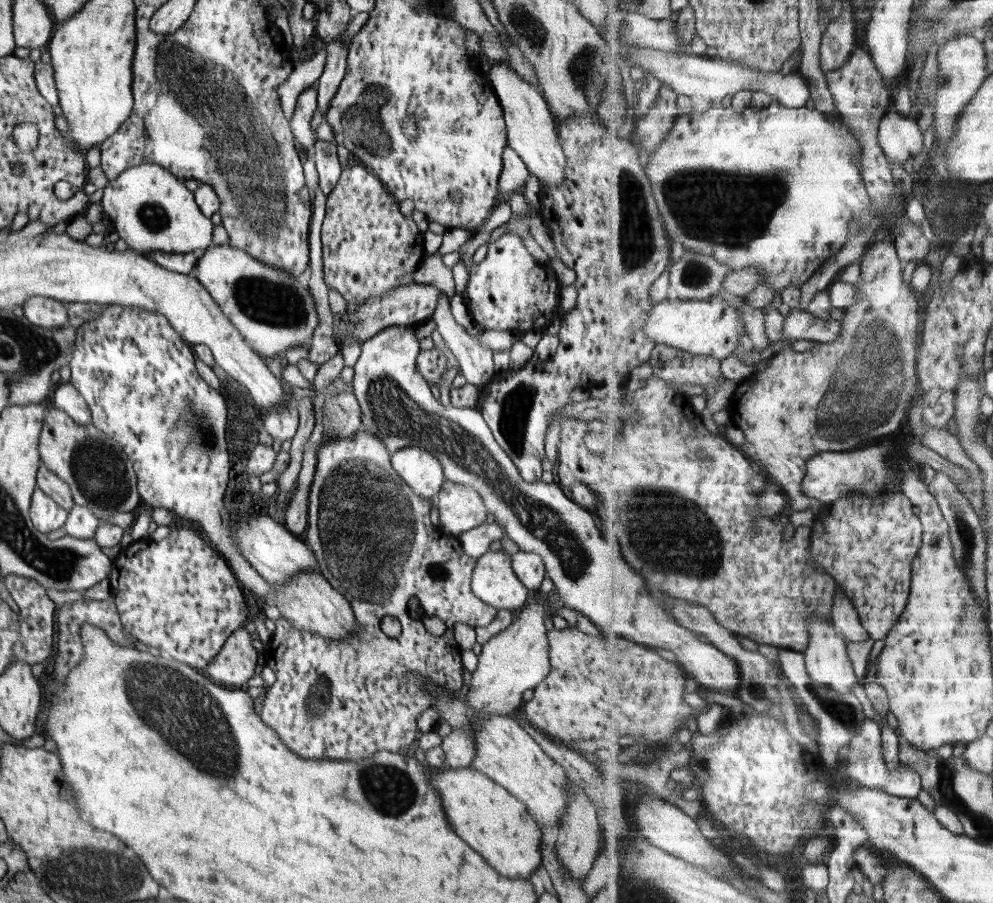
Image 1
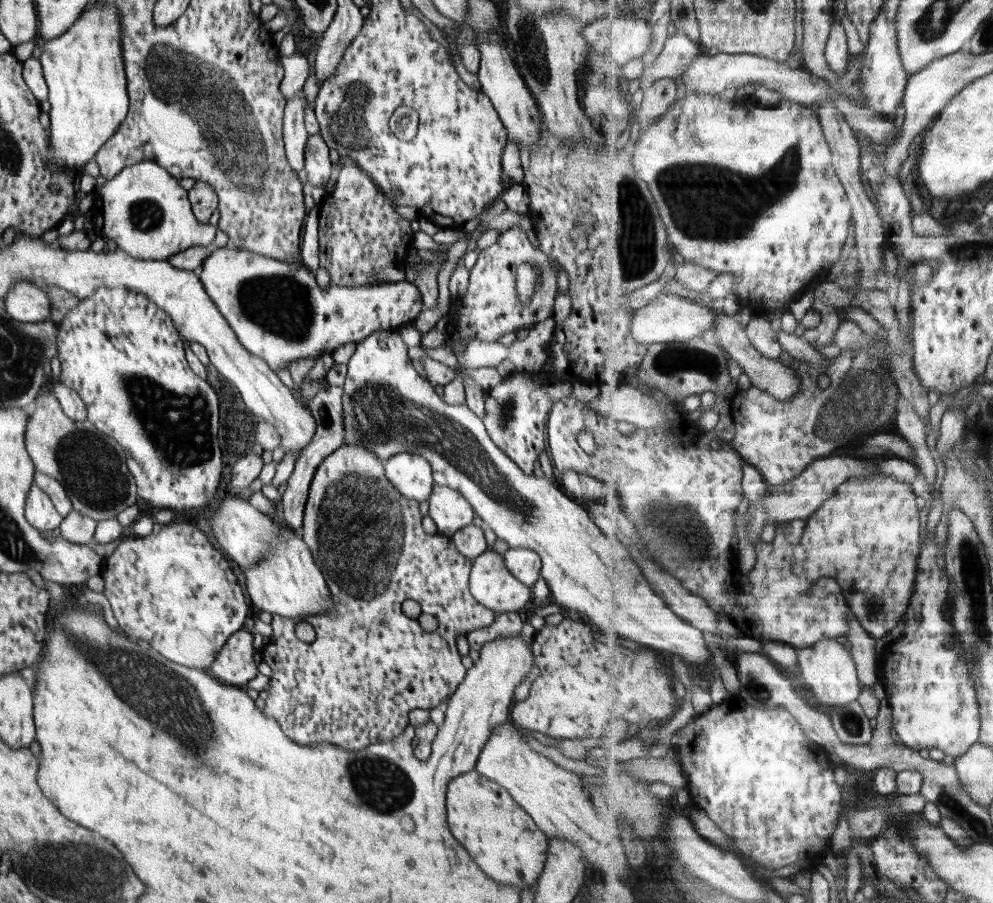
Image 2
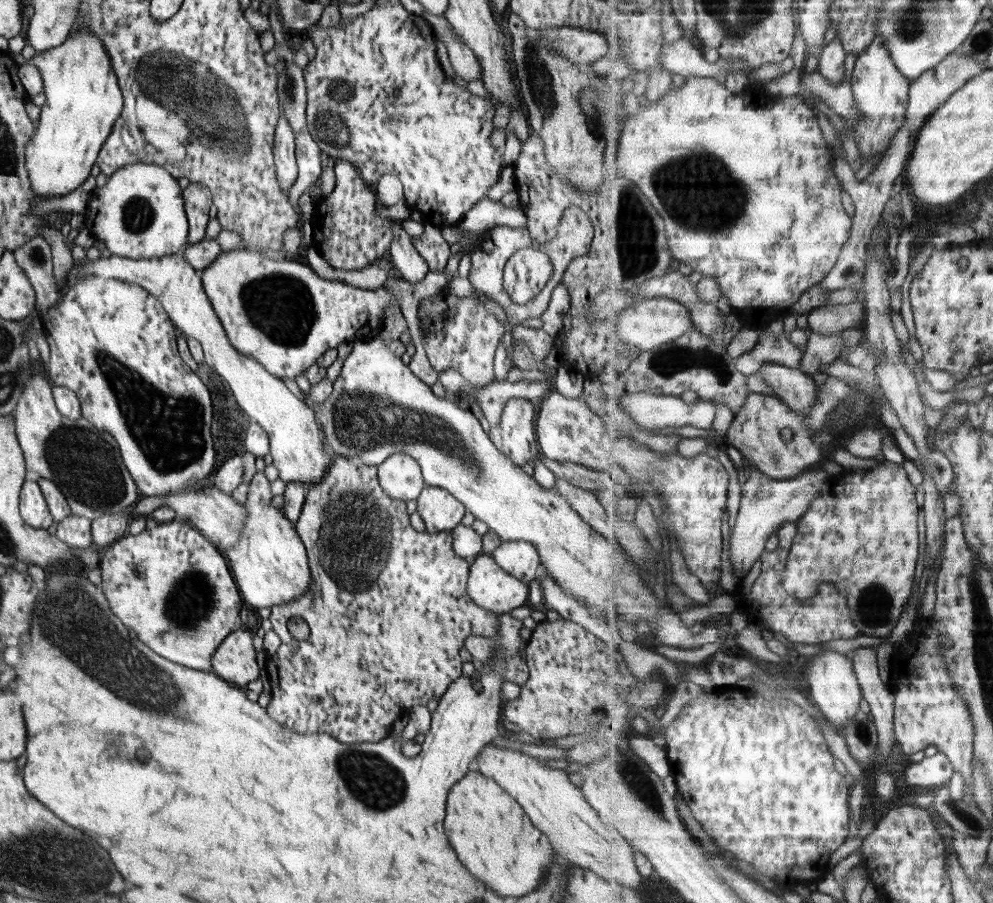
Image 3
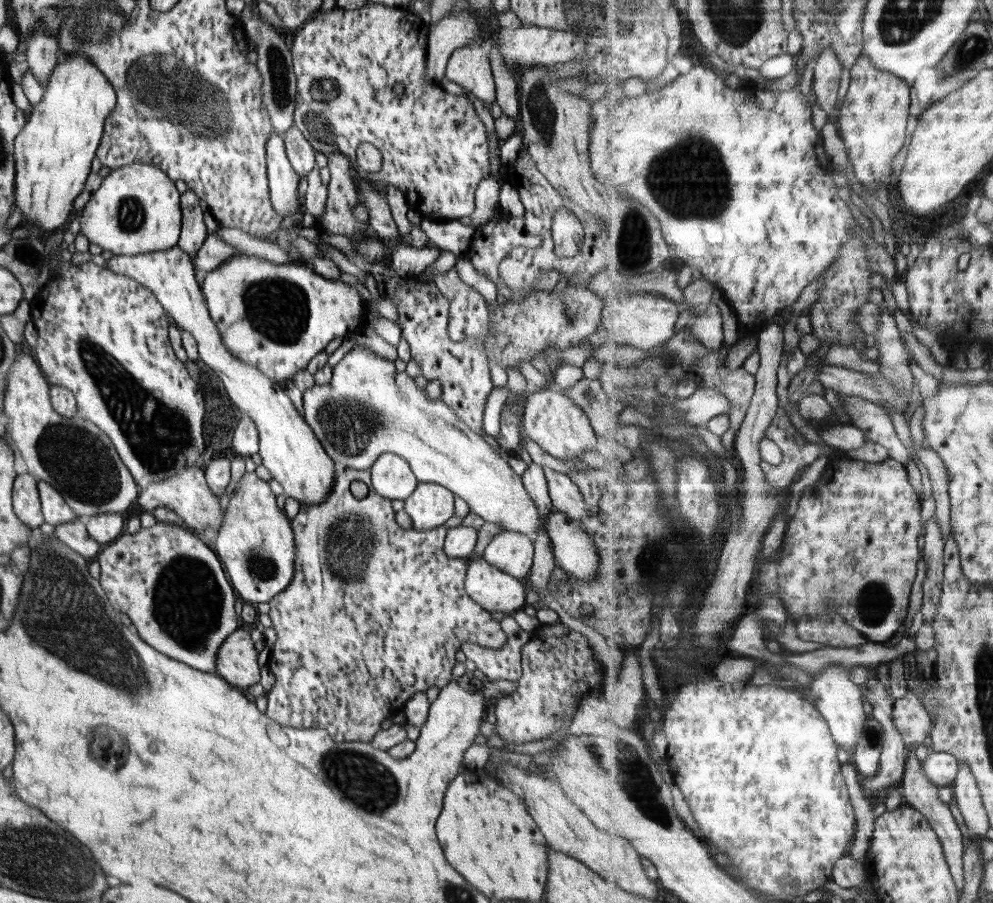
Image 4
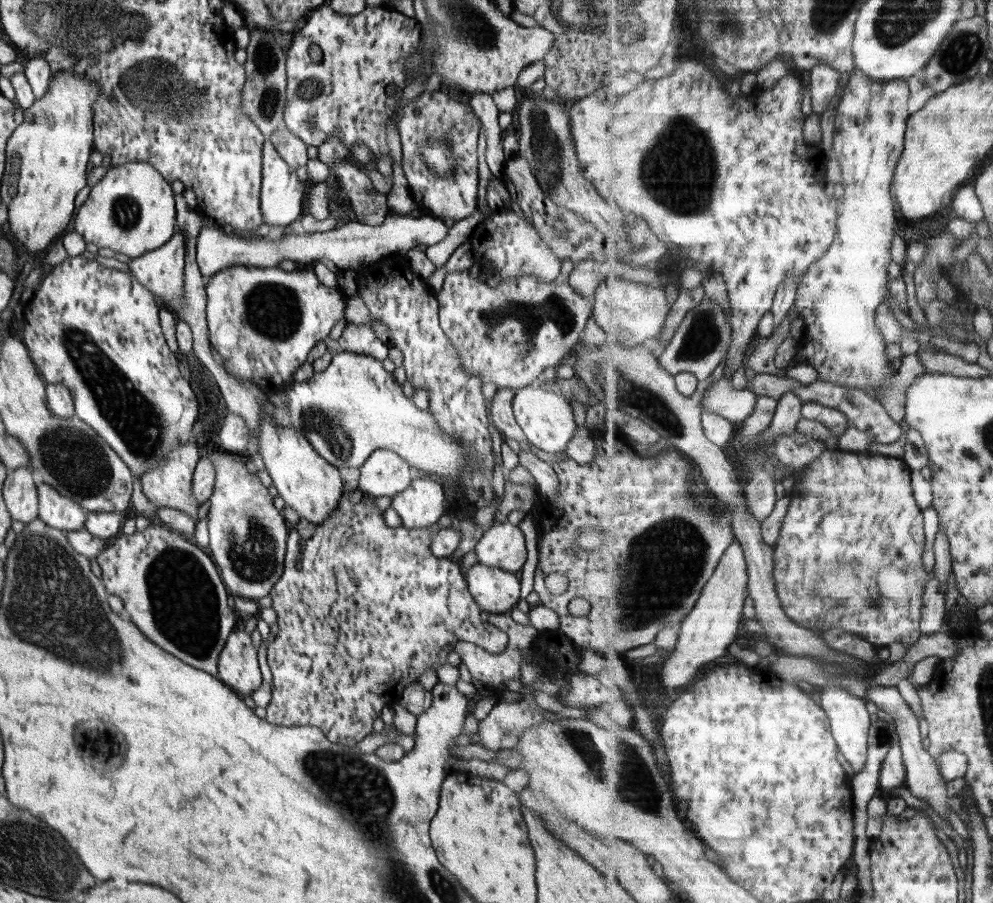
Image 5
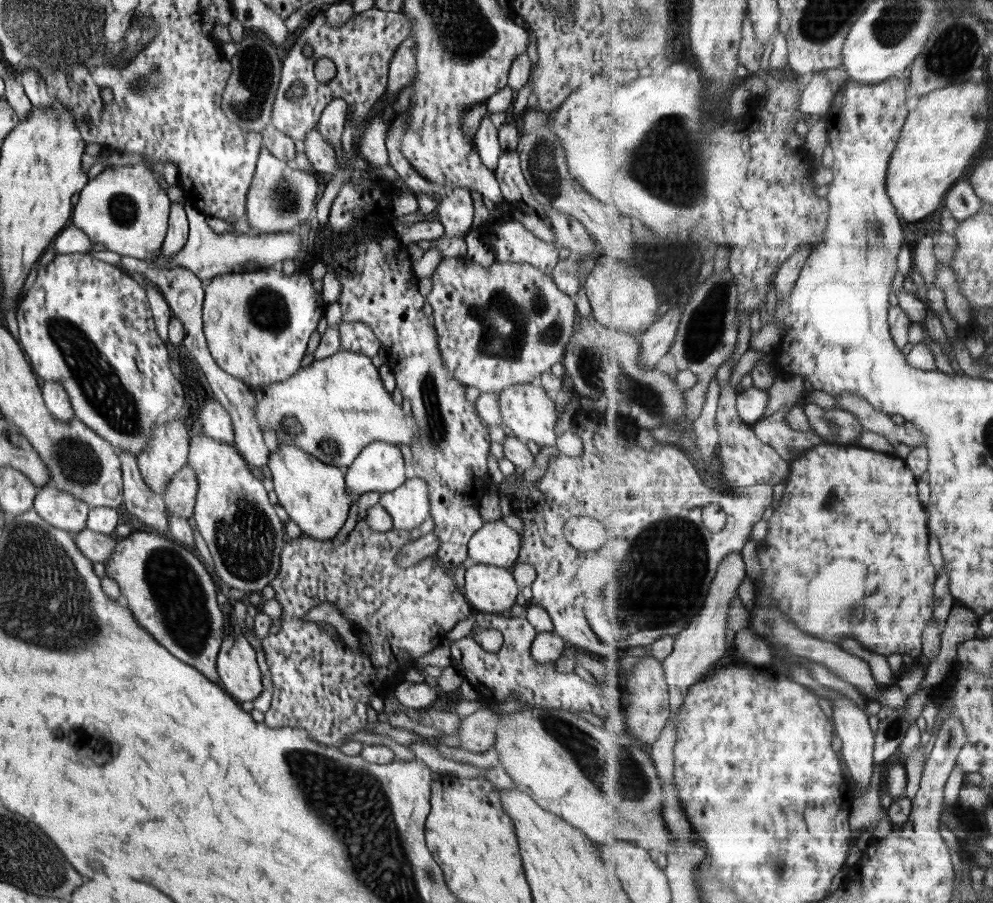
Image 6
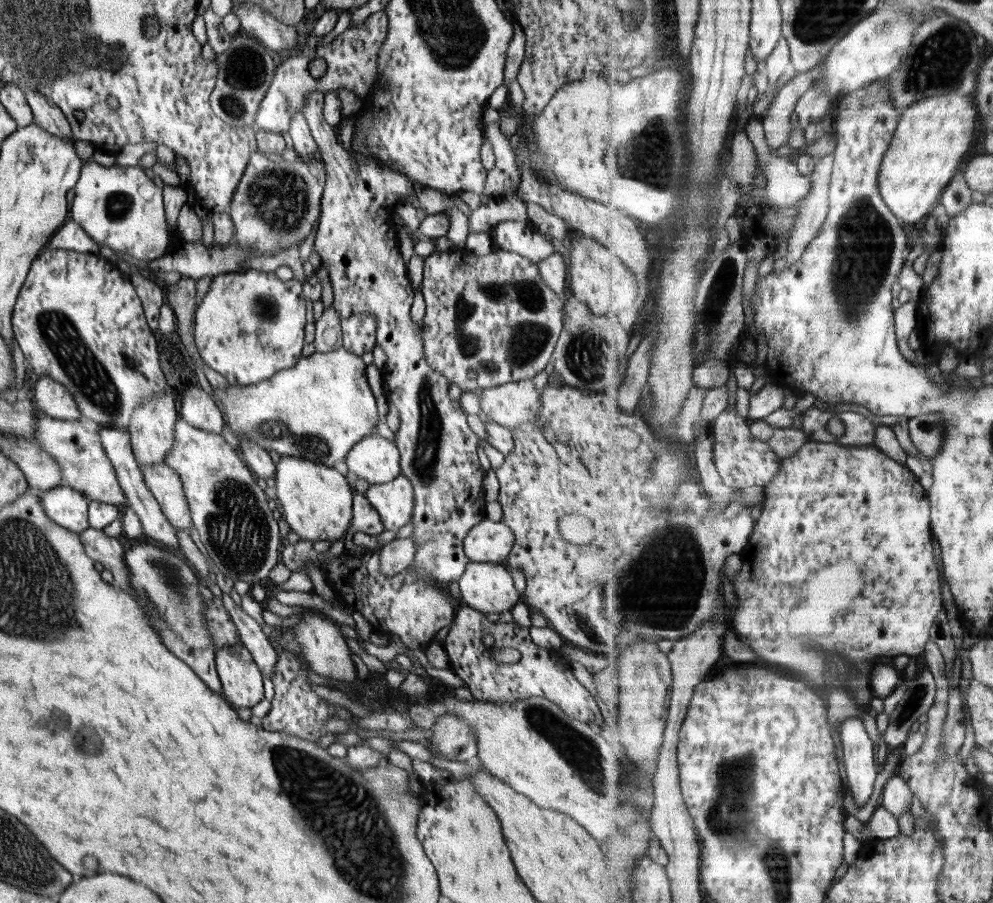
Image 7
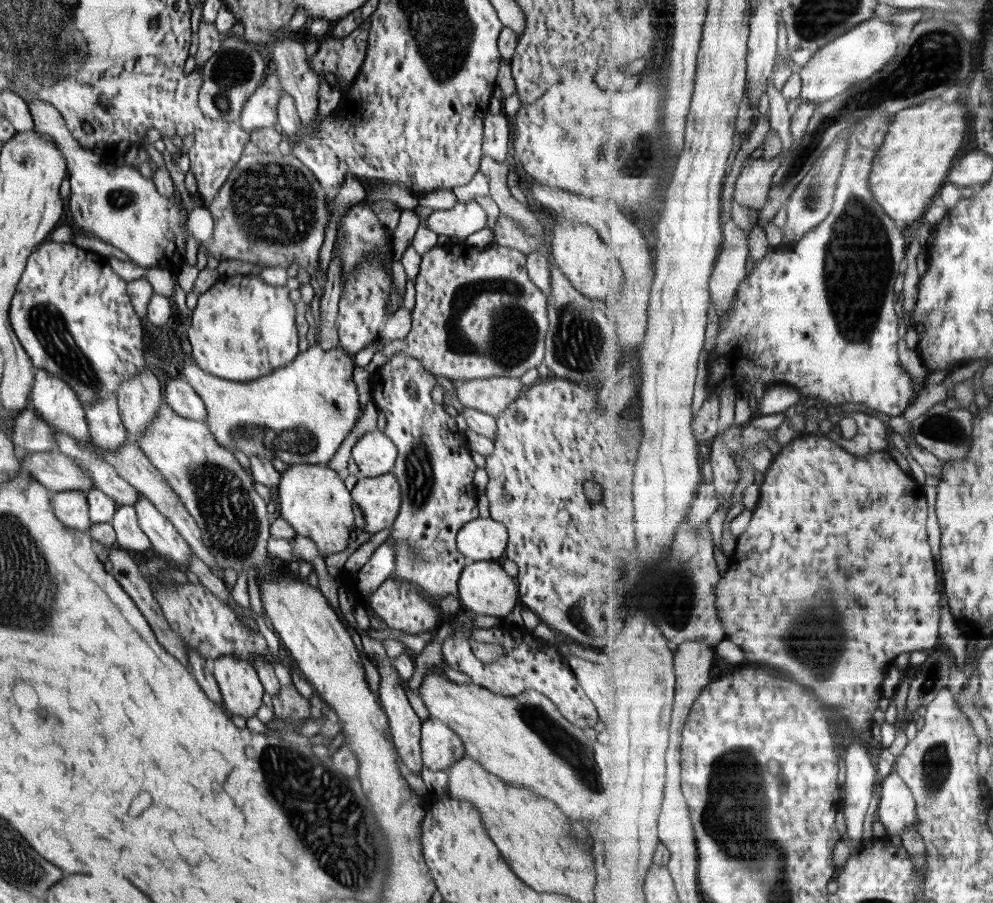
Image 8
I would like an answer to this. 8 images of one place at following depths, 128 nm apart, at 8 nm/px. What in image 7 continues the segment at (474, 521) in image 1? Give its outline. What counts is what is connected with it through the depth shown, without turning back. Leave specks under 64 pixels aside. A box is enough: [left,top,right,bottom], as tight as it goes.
[365,475,415,531]

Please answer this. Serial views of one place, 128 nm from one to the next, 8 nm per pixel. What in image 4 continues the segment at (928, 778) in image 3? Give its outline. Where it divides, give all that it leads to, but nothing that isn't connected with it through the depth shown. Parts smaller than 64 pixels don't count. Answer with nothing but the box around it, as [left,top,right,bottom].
[925,752,962,786]

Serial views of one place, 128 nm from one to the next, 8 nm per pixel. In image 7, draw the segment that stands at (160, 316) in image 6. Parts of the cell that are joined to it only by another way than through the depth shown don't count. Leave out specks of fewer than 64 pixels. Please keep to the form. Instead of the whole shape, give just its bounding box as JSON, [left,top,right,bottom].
[130,270,164,331]

